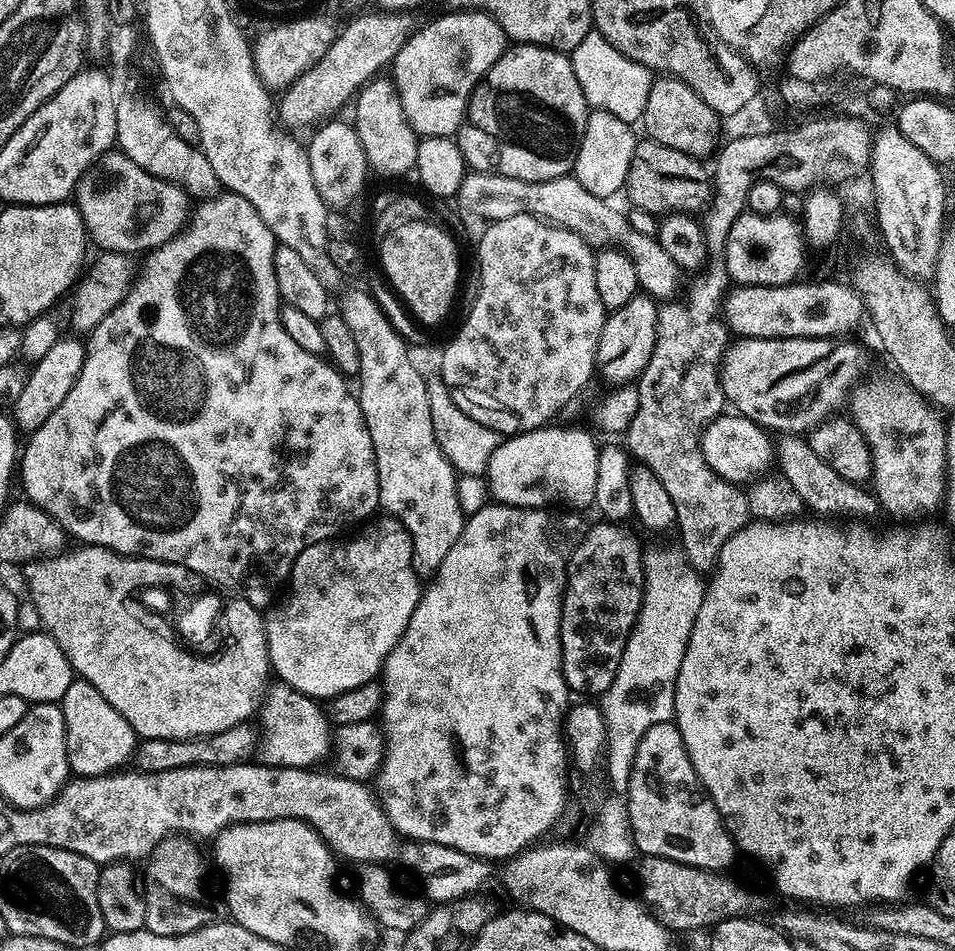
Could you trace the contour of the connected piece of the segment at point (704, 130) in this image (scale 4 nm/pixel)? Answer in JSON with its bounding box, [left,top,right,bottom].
[642,74,721,158]

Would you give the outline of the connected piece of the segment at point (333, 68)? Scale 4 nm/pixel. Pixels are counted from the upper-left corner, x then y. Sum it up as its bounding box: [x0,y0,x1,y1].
[278,10,418,128]

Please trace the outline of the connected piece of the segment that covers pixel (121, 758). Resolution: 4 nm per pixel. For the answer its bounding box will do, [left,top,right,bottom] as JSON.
[58,679,138,777]

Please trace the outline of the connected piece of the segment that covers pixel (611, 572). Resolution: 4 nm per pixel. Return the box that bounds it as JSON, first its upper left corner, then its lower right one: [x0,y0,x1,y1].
[560,522,644,698]

